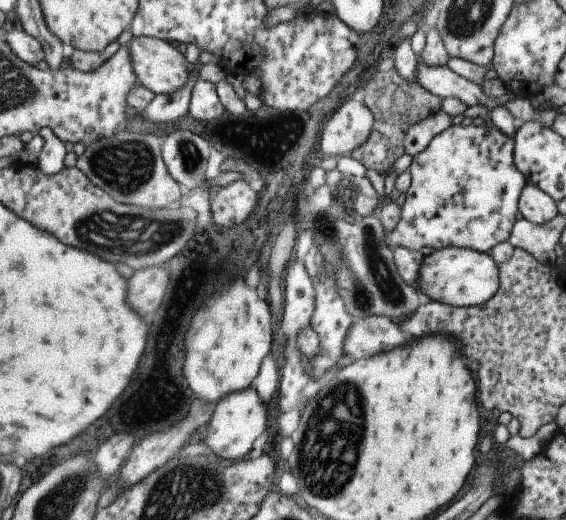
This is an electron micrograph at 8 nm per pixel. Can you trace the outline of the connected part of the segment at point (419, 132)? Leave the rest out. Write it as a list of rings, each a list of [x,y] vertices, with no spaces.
[[[442,110],[424,116],[420,121],[413,123],[403,133],[402,145],[404,154],[410,157],[420,153],[428,142],[440,132],[443,132],[455,120]]]

